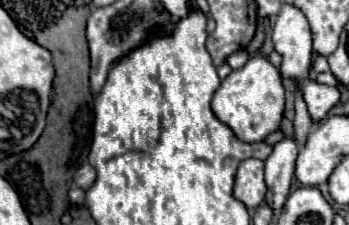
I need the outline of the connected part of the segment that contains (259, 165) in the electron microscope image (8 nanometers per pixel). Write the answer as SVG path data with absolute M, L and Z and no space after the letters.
M244 159L238 165L234 179L234 197L246 205L246 209L256 209L266 197L264 183L264 163L260 159Z

